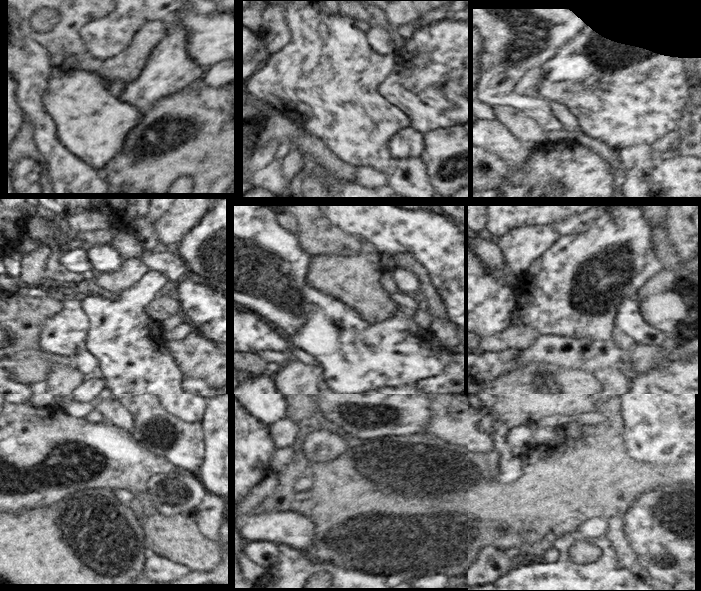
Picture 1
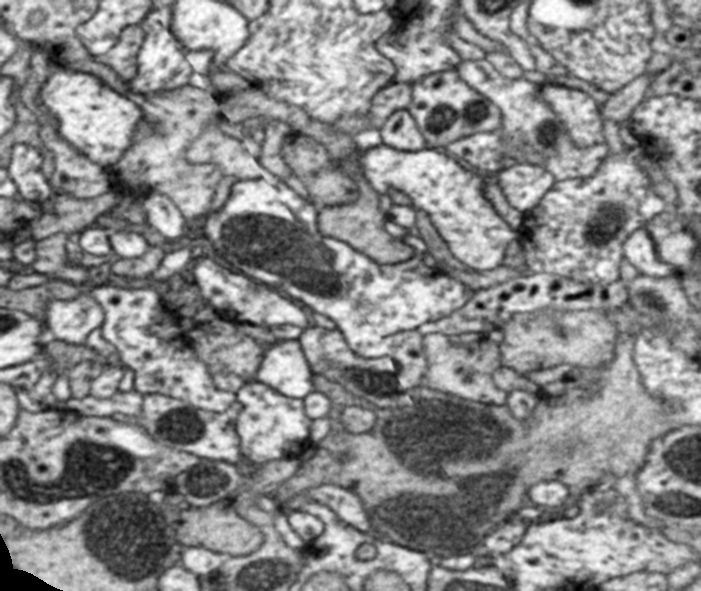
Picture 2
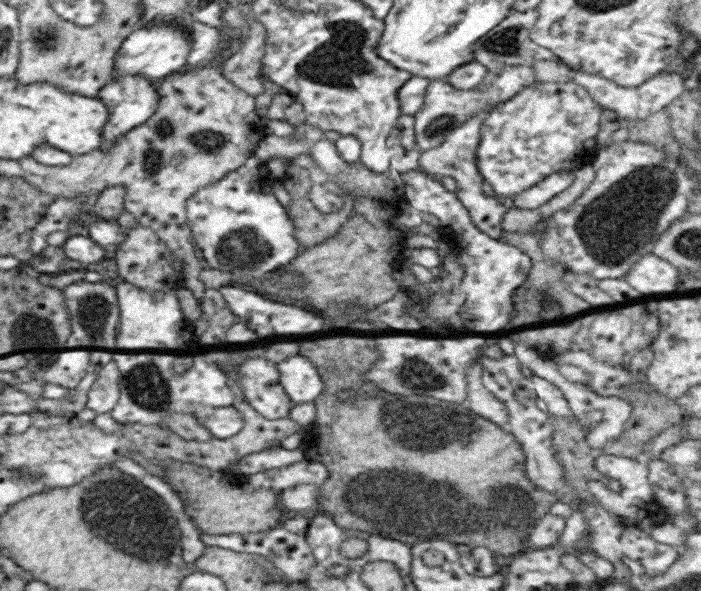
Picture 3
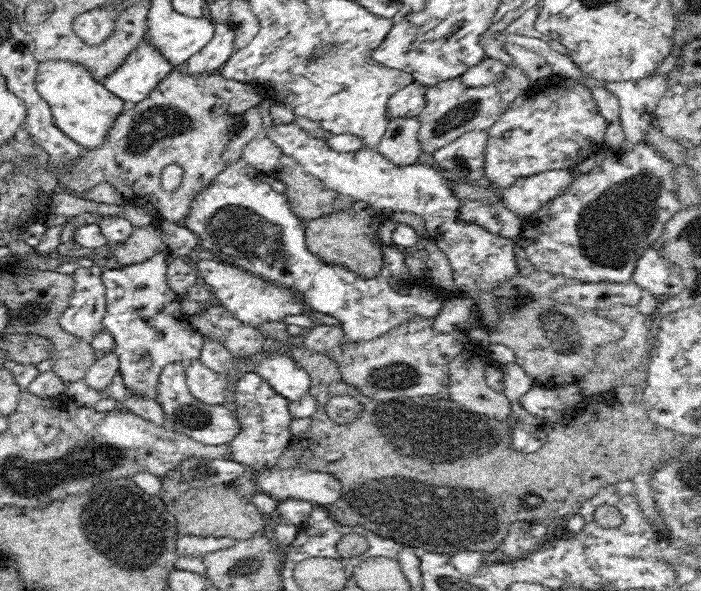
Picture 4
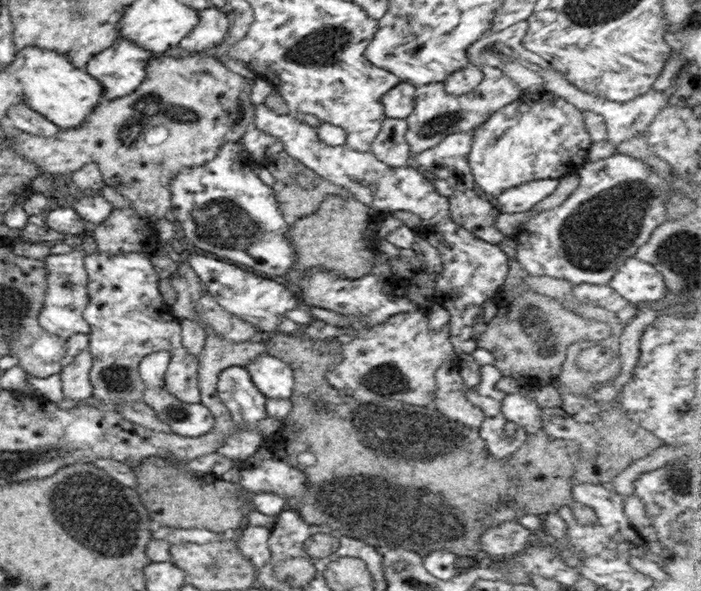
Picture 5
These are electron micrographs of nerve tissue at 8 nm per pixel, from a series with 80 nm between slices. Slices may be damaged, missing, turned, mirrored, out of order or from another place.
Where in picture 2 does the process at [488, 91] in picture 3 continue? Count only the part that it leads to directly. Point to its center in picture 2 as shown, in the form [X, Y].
[445, 109]

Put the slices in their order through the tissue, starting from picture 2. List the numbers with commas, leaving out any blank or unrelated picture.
2, 1, 4, 5, 3

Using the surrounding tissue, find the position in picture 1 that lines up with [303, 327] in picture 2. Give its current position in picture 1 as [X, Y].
[277, 356]

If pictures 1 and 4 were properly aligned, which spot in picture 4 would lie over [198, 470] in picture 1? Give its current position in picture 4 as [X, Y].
[228, 448]

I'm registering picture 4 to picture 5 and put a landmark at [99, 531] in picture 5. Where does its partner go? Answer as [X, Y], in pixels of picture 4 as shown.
[129, 544]

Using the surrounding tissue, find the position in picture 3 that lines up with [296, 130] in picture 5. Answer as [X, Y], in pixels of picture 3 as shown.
[315, 148]

